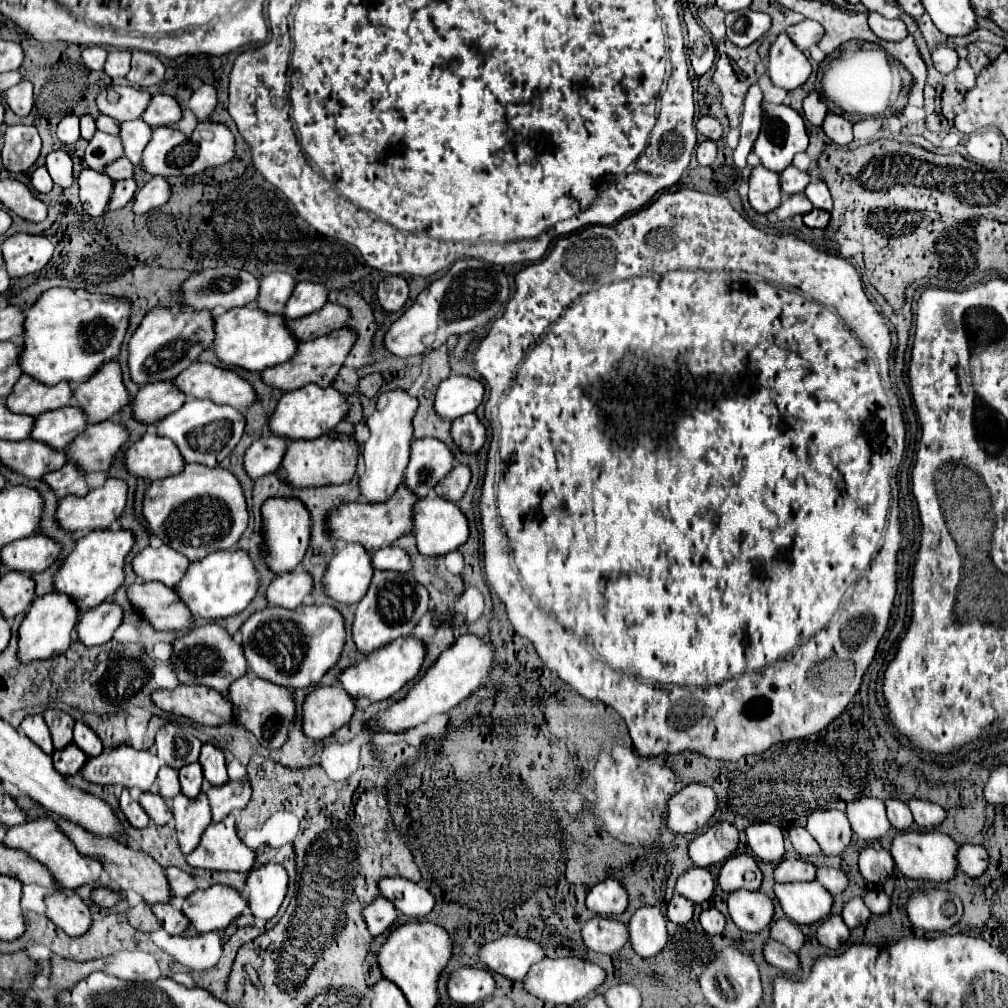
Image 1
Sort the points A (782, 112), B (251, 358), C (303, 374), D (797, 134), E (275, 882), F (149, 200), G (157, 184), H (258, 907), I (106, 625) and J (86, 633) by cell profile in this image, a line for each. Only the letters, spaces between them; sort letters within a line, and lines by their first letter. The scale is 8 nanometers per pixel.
A D
B
C
E H
F G
I J

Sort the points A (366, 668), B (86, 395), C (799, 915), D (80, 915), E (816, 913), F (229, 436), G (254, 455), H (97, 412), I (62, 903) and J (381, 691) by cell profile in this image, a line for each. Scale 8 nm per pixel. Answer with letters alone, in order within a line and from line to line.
A J
B H
C E
D I
F
G

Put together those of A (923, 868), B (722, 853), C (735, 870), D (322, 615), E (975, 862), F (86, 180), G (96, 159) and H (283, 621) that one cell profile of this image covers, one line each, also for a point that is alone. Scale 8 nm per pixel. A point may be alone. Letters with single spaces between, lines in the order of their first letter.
A
B
C
D H
E
F
G

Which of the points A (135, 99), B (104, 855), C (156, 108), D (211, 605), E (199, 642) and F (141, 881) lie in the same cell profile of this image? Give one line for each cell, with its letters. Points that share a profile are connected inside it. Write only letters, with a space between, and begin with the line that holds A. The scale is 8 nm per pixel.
A
B F
C
D
E

